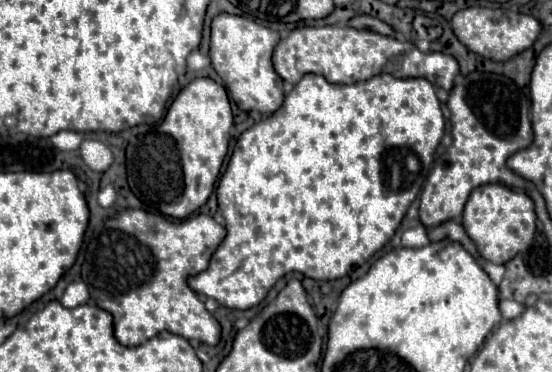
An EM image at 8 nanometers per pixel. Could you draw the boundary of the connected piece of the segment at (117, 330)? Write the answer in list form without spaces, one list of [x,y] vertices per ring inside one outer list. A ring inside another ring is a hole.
[[[124,210],[118,218],[104,222],[102,230],[86,244],[82,280],[90,290],[90,300],[114,316],[114,336],[122,346],[138,346],[148,338],[170,332],[186,340],[198,340],[208,346],[220,342],[222,328],[218,320],[204,308],[200,296],[188,286],[188,278],[208,268],[212,254],[226,238],[226,228],[214,222],[212,216],[198,214],[188,220],[172,220],[162,214],[150,214],[144,210]]]

